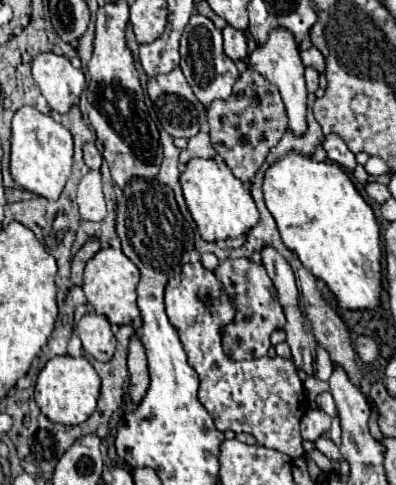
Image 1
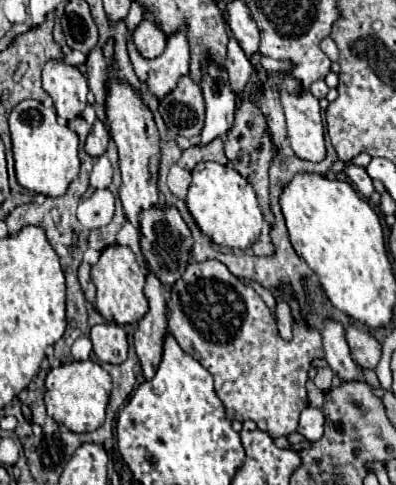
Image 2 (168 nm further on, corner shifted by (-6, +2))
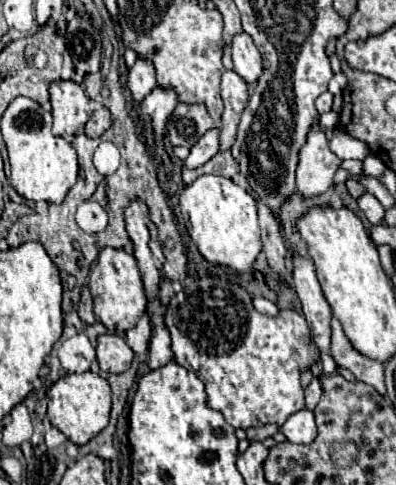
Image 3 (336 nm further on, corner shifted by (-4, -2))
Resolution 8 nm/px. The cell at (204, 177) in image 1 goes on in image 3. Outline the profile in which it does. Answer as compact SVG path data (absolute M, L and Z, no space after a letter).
M205 174L183 188L179 194L179 208L191 240L207 262L229 266L235 272L251 270L261 252L261 234L257 224L257 202L247 190L229 178Z

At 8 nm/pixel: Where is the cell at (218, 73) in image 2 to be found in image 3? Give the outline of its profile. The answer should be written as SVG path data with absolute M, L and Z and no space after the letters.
M209 130L193 148L190 150L184 146L173 148L175 156L179 156L183 160L183 166L187 166L189 170L193 168L201 168L205 162L209 162L217 152L219 152L219 130Z

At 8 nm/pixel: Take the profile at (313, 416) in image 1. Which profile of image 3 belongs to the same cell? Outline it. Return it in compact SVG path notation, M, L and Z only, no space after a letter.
M299 410L299 412L291 414L285 420L285 424L281 426L281 432L285 434L285 438L289 442L295 442L295 444L311 444L315 440L315 436L317 436L313 412Z

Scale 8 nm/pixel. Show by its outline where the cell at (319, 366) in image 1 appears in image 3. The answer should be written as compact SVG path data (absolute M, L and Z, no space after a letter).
M313 378L311 384L305 388L305 408L315 410L319 398L321 398L321 384L317 378Z

